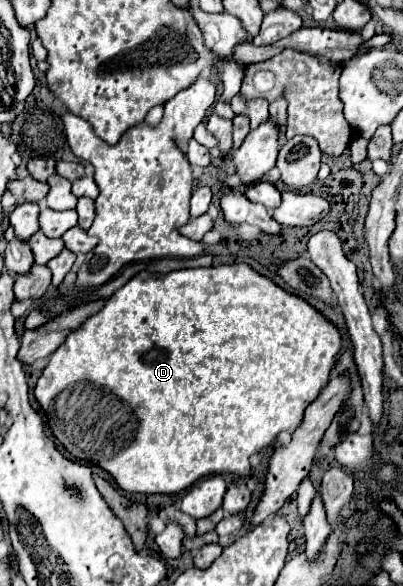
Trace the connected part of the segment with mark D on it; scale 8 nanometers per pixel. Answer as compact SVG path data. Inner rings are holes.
M247 264L187 268L169 274L143 272L113 292L97 314L89 316L77 330L69 332L65 342L49 356L49 362L35 386L35 400L39 402L43 414L47 414L49 430L61 442L61 446L77 460L95 464L109 472L121 490L133 494L177 494L203 476L225 472L239 476L249 474L251 454L267 448L279 432L297 428L301 424L303 410L327 384L339 348L341 334L333 324L329 324L305 300L281 290Z

